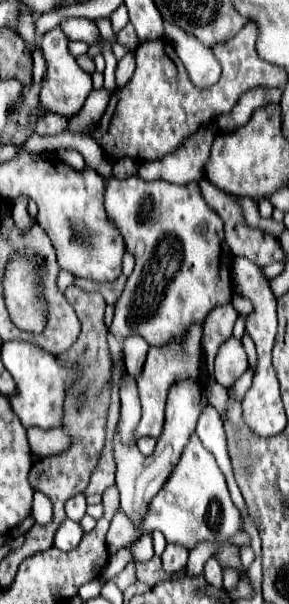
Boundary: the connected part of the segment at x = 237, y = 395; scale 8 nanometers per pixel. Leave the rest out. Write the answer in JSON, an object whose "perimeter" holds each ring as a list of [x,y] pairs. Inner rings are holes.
{"perimeter":[[[248,368],[248,372],[244,372],[244,376],[240,378],[240,380],[236,380],[228,390],[232,390],[232,394],[230,396],[234,396],[234,400],[238,400],[238,402],[242,402],[242,398],[244,398],[244,394],[246,394],[246,390],[250,388],[250,382],[252,382],[252,372],[250,372],[250,368]]]}

